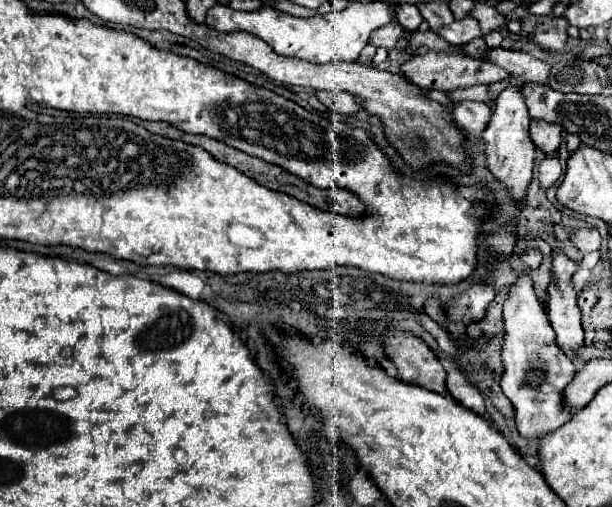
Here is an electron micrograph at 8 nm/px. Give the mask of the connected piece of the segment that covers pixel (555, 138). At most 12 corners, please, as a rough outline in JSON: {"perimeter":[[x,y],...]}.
{"perimeter":[[531,122],[531,140],[545,154],[557,152],[559,124]]}

